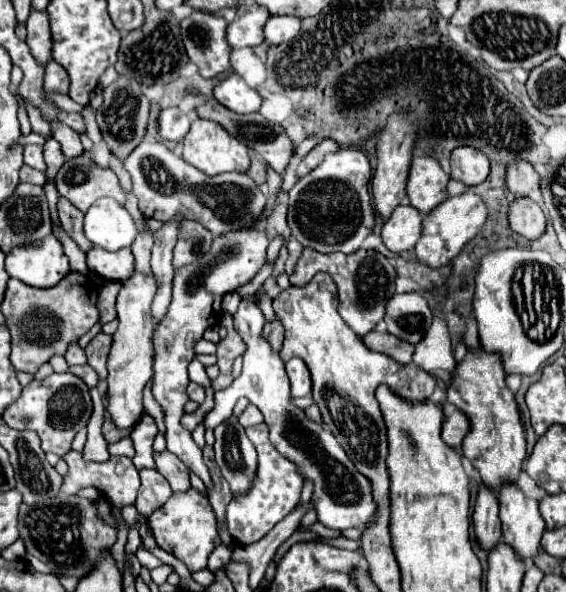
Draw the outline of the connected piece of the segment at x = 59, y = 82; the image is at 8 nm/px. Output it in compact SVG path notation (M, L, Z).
M49 61L45 65L45 91L59 91L59 93L67 93L69 89L69 77L63 71L63 67L57 61Z

